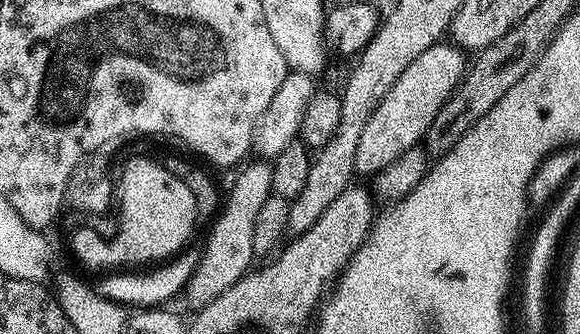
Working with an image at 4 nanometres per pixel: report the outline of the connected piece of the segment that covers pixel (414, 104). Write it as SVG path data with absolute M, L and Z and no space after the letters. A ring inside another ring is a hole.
M441 40L436 45L426 48L398 80L386 92L386 96L374 108L372 115L366 120L366 128L362 128L362 136L358 139L358 150L354 152L354 168L356 174L375 176L386 169L402 152L412 146L421 145L424 134L430 128L434 116L446 104L446 100L459 86L466 73L465 51L455 44Z

